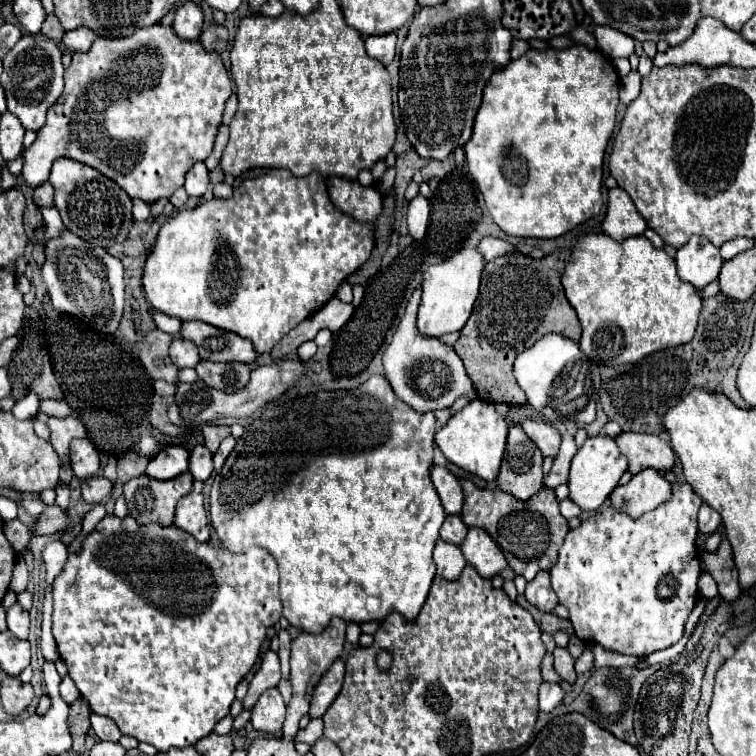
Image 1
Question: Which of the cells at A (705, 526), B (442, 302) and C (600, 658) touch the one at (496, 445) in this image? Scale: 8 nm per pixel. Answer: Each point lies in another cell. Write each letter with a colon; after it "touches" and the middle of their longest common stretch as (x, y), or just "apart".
A: apart
B: apart
C: apart

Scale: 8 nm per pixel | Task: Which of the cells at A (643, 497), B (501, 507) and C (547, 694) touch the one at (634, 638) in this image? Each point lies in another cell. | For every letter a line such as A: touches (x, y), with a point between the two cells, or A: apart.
A: touches (642, 514)
B: touches (559, 549)
C: apart

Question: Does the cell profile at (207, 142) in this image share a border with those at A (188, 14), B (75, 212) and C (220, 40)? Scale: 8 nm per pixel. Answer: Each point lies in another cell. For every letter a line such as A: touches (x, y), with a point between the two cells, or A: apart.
A: touches (179, 35)
B: touches (93, 168)
C: touches (207, 50)

